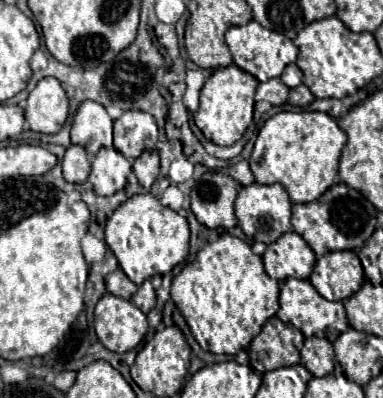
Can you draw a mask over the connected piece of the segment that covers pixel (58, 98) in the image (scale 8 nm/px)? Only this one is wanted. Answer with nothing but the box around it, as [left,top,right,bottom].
[24,77,68,133]

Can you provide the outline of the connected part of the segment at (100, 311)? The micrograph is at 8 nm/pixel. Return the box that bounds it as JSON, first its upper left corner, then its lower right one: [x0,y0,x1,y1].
[94,293,148,353]

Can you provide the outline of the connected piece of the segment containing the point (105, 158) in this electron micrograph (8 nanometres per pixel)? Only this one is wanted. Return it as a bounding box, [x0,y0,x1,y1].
[88,149,132,195]

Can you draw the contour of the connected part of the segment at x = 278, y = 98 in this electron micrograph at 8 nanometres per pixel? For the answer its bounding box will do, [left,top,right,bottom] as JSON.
[256,79,288,105]

